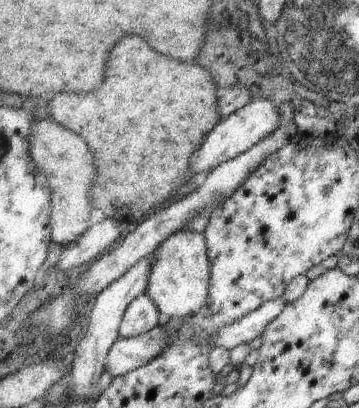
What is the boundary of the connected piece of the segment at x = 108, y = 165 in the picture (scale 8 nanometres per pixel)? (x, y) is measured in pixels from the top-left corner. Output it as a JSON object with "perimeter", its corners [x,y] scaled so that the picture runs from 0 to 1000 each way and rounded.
{"perimeter":[[[348,88],[326,118],[309,127],[304,147],[298,147],[298,172],[292,172],[292,201],[287,211],[270,221],[270,225],[248,225],[248,230],[153,230],[153,240],[142,245],[136,265],[142,265],[139,282],[153,289],[170,309],[189,314],[192,319],[209,319],[220,324],[226,333],[237,333],[253,373],[259,373],[259,387],[265,387],[265,402],[270,402],[270,441],[265,451],[256,451],[251,461],[256,475],[256,502],[262,510],[279,510],[298,534],[323,539],[326,534],[359,534],[368,525],[368,537],[357,544],[357,554],[368,559],[373,551],[387,549],[404,539],[426,515],[432,500],[460,495],[476,475],[482,475],[524,436],[529,426],[529,387],[532,380],[568,350],[568,338],[599,314],[618,289],[607,275],[607,233],[610,211],[602,201],[593,201],[593,186],[571,172],[571,167],[554,167],[549,157],[515,157],[515,152],[499,152],[487,142],[471,142],[471,137],[454,137],[443,132],[437,123],[426,123],[393,88]]]}

